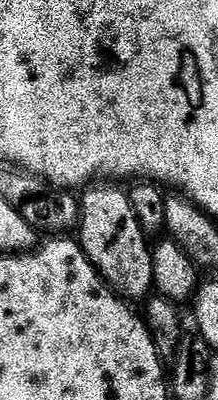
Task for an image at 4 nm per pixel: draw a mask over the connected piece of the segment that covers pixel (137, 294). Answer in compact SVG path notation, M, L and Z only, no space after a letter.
M96 184L87 185L80 194L77 241L90 263L119 294L130 300L145 299L154 285L154 256L151 243L146 243L147 231L142 229L125 189L92 185Z

